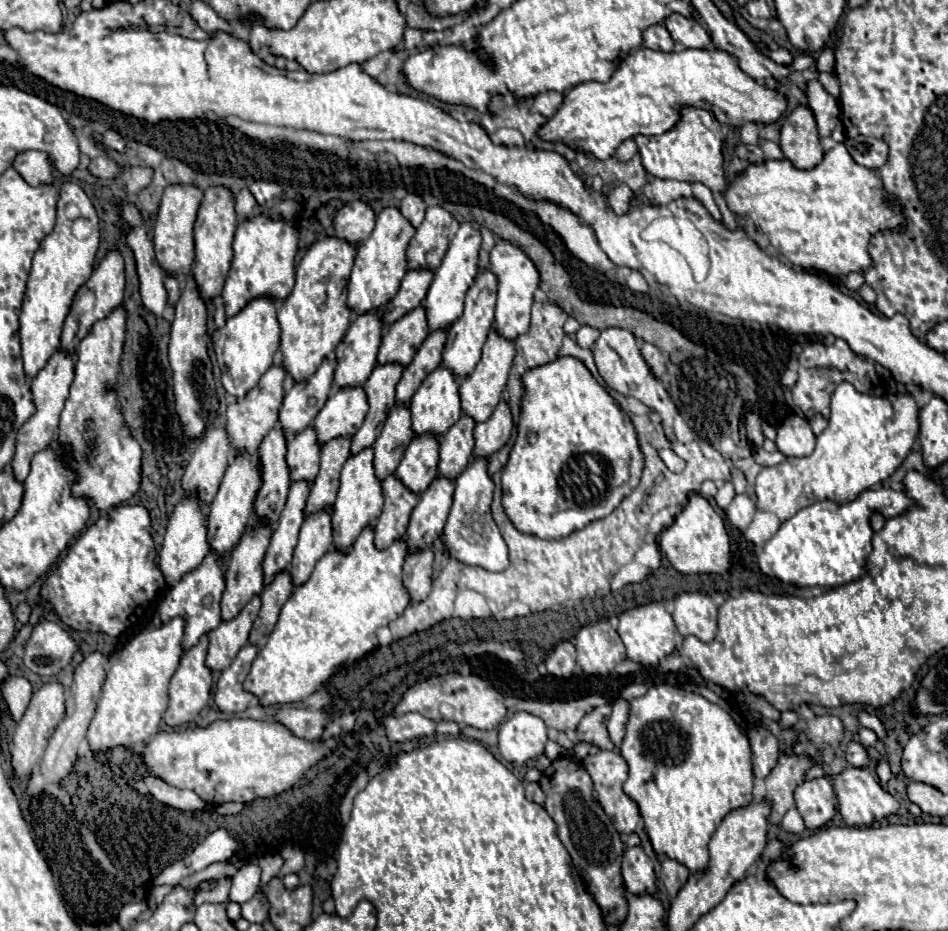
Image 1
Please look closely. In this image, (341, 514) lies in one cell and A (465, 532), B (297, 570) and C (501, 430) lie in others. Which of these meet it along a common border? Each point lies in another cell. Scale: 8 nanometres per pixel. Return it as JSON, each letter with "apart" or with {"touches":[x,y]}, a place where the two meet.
{"A":"apart","B":{"touches":[331,530]},"C":"apart"}

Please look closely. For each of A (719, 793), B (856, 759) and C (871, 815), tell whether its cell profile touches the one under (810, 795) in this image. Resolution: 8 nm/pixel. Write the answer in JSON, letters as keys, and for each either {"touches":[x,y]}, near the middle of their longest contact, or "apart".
{"A":"apart","B":"apart","C":{"touches":[835,793]}}

